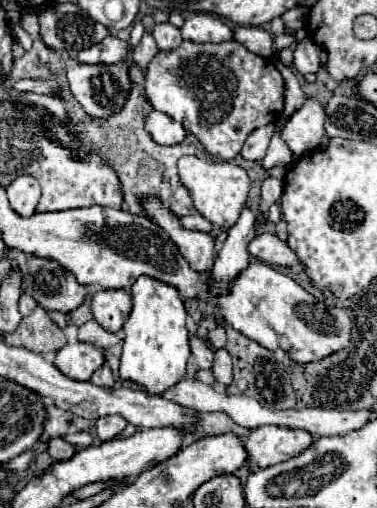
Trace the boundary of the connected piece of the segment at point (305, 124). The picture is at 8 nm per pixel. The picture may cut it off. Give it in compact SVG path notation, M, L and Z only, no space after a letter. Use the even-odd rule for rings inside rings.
M307 99L305 105L287 119L285 127L281 129L281 137L293 153L307 155L321 145L325 137L323 123L325 111L321 103L317 99Z

